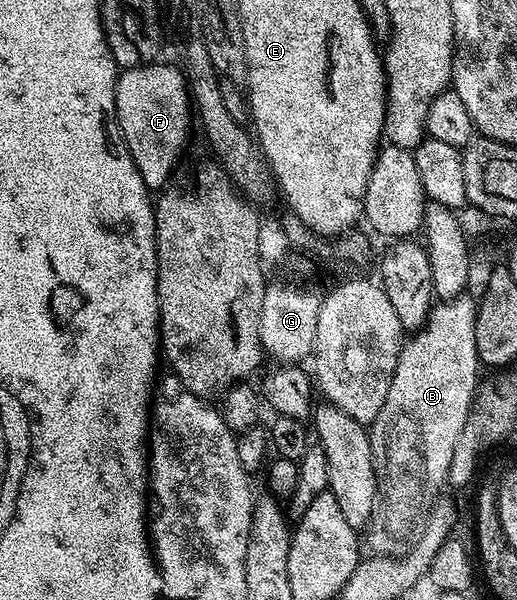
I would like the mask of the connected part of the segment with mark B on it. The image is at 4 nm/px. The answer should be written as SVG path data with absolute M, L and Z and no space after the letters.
M466 293L458 295L456 299L436 302L432 306L423 322L423 328L404 342L384 404L376 419L369 424L371 460L375 462L377 480L377 502L365 527L365 543L372 547L370 550L374 554L396 556L408 550L425 513L432 510L431 502L434 501L435 494L447 483L453 447L471 411L472 400L477 392L475 382L478 381L481 370L475 332L476 306L476 300Z

